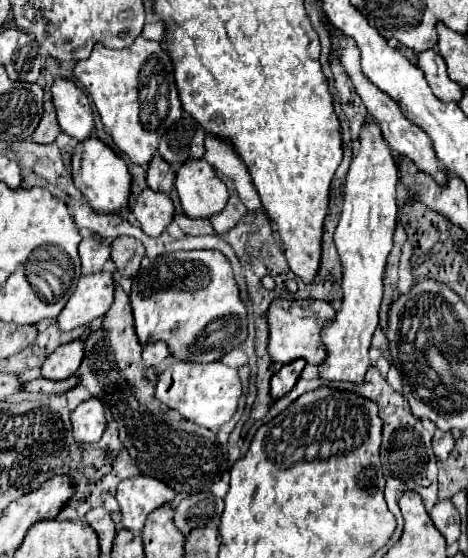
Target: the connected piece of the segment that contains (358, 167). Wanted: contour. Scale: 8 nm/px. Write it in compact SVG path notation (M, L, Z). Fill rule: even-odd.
M370 122L360 132L360 150L354 154L346 176L344 206L334 232L334 244L342 264L342 308L322 330L322 342L328 354L318 366L318 374L322 378L360 382L370 366L368 348L378 326L378 310L384 288L382 278L396 228L396 184L398 166L392 150L384 142L380 128Z

